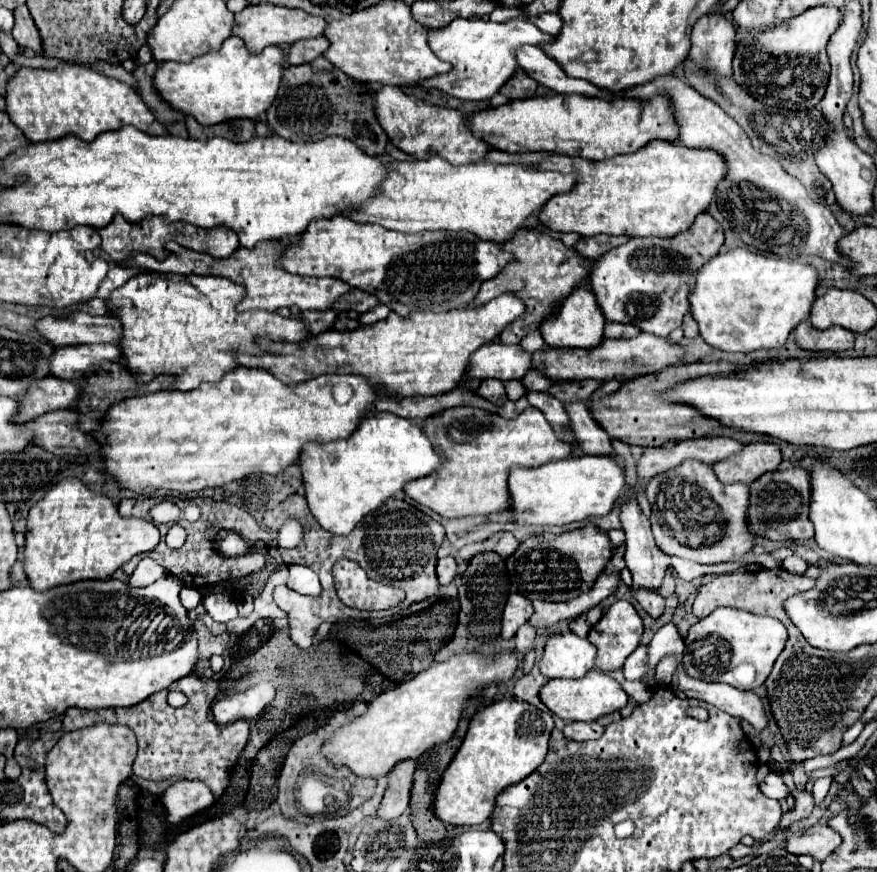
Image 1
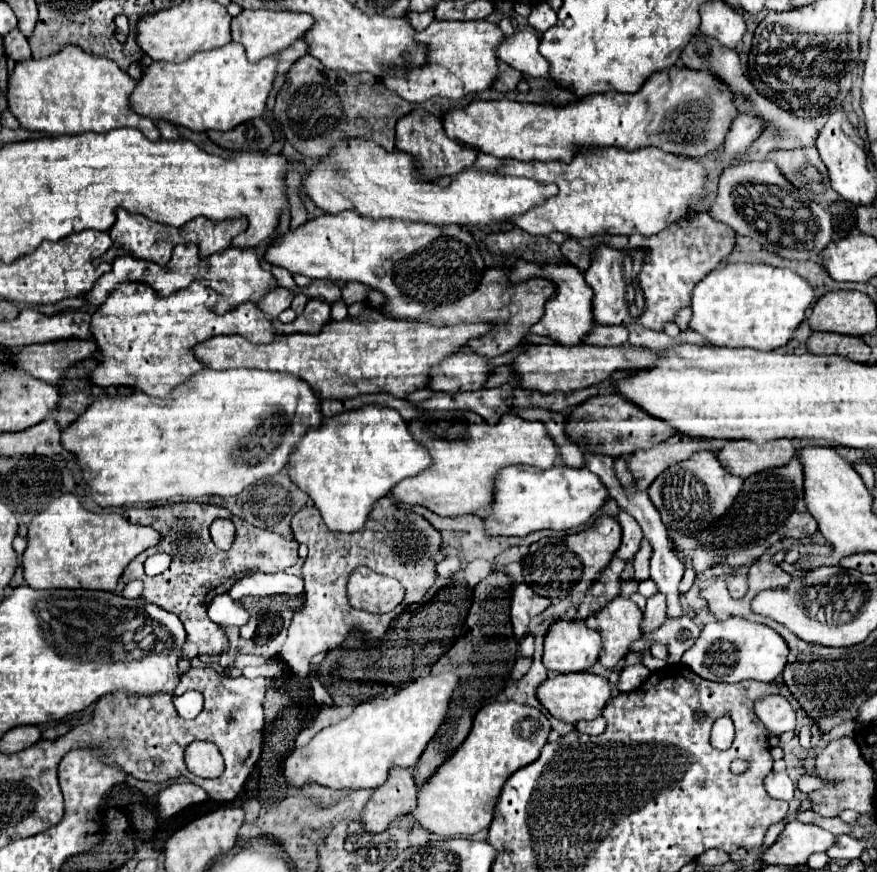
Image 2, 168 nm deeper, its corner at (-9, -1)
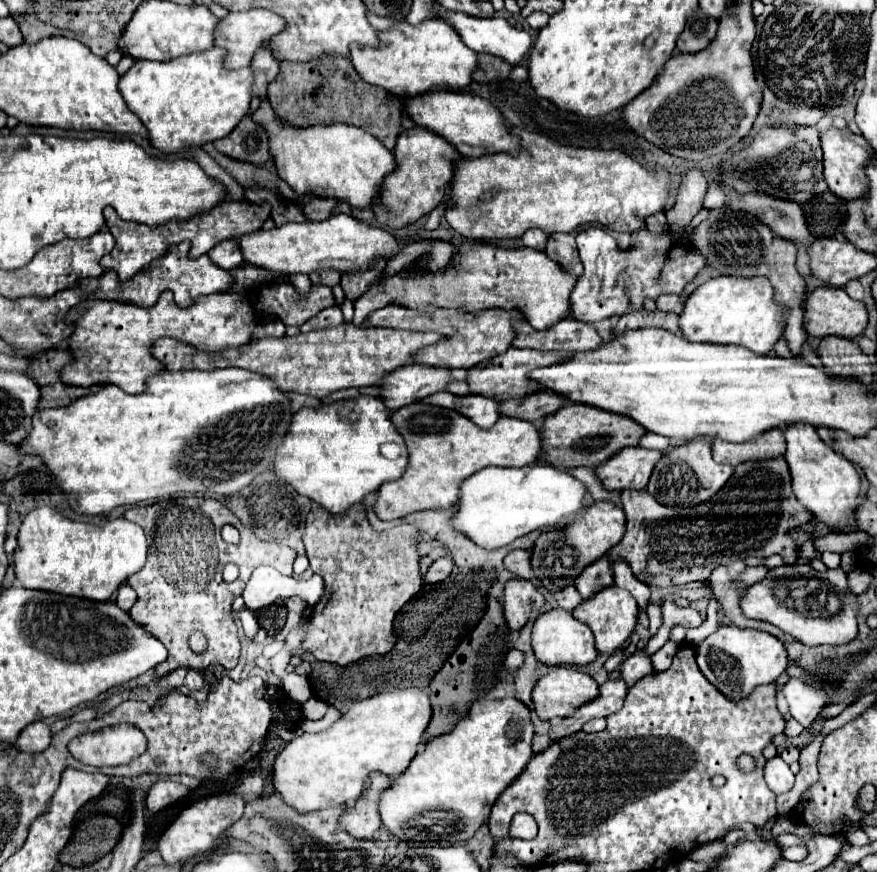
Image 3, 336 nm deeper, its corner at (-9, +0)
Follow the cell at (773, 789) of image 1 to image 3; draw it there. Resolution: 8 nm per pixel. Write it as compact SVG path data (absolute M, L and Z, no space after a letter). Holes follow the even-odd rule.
M774 757L774 759L768 759L766 761L766 767L764 767L764 779L768 783L768 787L780 795L780 793L786 793L792 789L794 785L794 773L790 771L788 763L782 759L782 757Z

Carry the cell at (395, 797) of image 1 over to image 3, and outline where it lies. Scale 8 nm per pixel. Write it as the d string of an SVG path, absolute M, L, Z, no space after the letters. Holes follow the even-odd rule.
M372 773L366 779L366 789L362 791L362 797L358 797L356 803L348 805L348 809L338 819L342 831L346 831L354 839L372 839L372 835L382 825L378 815L378 797L384 789L390 787L390 783L390 777L382 773Z

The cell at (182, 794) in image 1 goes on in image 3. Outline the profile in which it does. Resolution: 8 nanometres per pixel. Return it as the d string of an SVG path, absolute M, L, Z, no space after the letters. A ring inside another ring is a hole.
M156 781L148 795L146 795L146 809L150 813L158 813L160 809L164 809L168 803L182 799L188 793L188 789L180 783L172 783L172 781Z

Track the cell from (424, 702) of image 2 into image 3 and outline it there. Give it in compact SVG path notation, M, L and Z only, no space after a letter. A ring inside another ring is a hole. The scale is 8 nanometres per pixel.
M416 687L380 693L364 701L354 701L352 707L344 711L342 717L336 723L332 723L328 729L318 733L304 733L302 737L290 741L280 751L280 755L274 761L274 773L272 773L274 789L284 799L284 803L298 813L310 813L334 805L354 803L356 797L360 797L360 793L364 791L364 779L370 773L384 773L388 777L398 777L408 769L410 761L418 753L420 737L428 727L430 717L432 713L430 713L428 691Z

